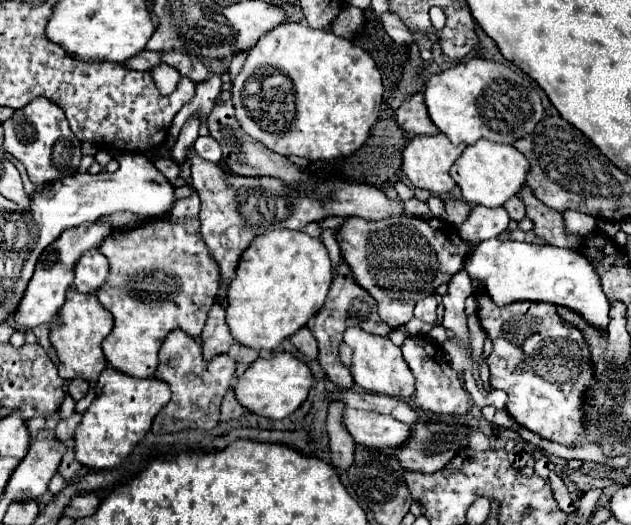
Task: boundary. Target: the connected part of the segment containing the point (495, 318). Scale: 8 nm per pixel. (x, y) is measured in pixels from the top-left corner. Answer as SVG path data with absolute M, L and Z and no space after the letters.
M479 288L475 292L477 298L477 316L481 320L483 330L493 340L493 350L487 358L489 372L491 372L491 386L501 388L507 392L507 412L511 418L525 426L527 430L539 434L541 438L547 438L551 442L563 444L563 446L577 446L587 438L585 432L585 418L595 410L593 406L585 404L585 390L591 388L595 380L595 366L589 356L583 354L583 348L587 346L585 336L579 328L567 324L559 318L555 304L547 302L513 302L507 306L497 306L491 296L487 296L485 288Z

